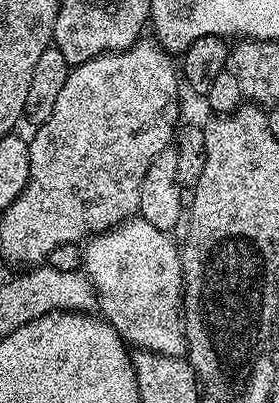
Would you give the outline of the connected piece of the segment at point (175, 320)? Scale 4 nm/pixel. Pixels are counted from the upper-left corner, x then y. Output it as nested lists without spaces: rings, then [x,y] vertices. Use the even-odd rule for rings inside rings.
[[[129,218],[114,230],[94,235],[82,251],[81,266],[95,287],[98,313],[124,342],[177,358],[186,351],[187,338],[183,334],[180,247],[171,237],[168,231],[153,228],[143,218]]]

